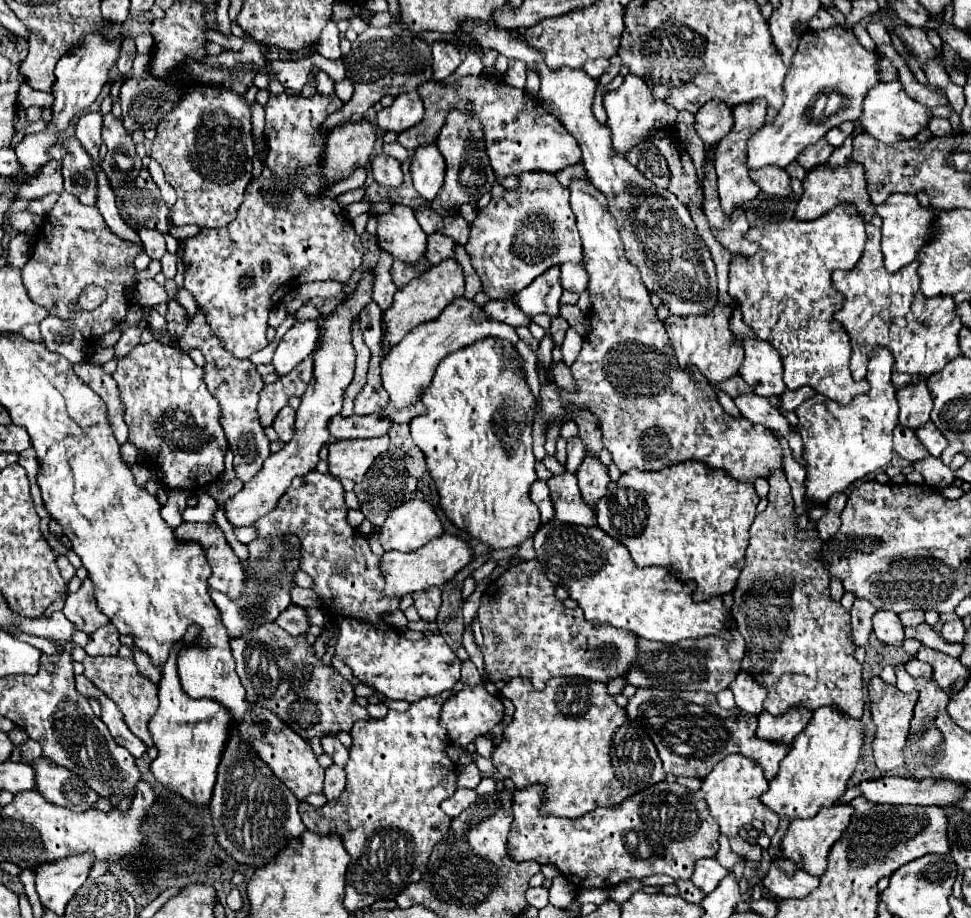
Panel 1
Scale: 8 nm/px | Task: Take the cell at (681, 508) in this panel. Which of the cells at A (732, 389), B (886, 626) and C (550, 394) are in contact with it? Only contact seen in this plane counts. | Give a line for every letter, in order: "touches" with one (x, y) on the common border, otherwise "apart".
A: apart
B: apart
C: touches (690, 460)

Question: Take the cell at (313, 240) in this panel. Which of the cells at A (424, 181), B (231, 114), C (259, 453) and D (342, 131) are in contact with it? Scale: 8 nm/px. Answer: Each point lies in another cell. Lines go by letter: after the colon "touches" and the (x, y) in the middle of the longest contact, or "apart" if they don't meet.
A: apart
B: touches (236, 213)
C: touches (218, 337)
D: touches (322, 158)

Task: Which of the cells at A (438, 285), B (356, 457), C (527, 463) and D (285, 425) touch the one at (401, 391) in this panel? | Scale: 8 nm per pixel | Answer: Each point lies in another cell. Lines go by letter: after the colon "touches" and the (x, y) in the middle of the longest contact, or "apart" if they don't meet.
A: touches (422, 323)
B: apart
C: touches (452, 353)
D: apart

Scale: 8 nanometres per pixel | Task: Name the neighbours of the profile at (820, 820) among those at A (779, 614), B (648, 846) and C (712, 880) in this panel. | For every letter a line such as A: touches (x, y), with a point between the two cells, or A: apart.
A: apart
B: apart
C: apart

